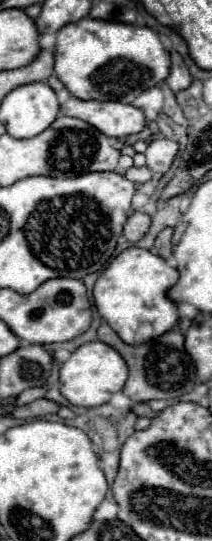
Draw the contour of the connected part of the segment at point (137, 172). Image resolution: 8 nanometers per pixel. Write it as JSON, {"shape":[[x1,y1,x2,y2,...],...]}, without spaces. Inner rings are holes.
{"shape":[[131,167,131,169,125,173,125,177,127,177,129,181,133,181,133,183,145,183,145,181,149,181,149,179,153,177,153,173,151,173,147,167]]}

